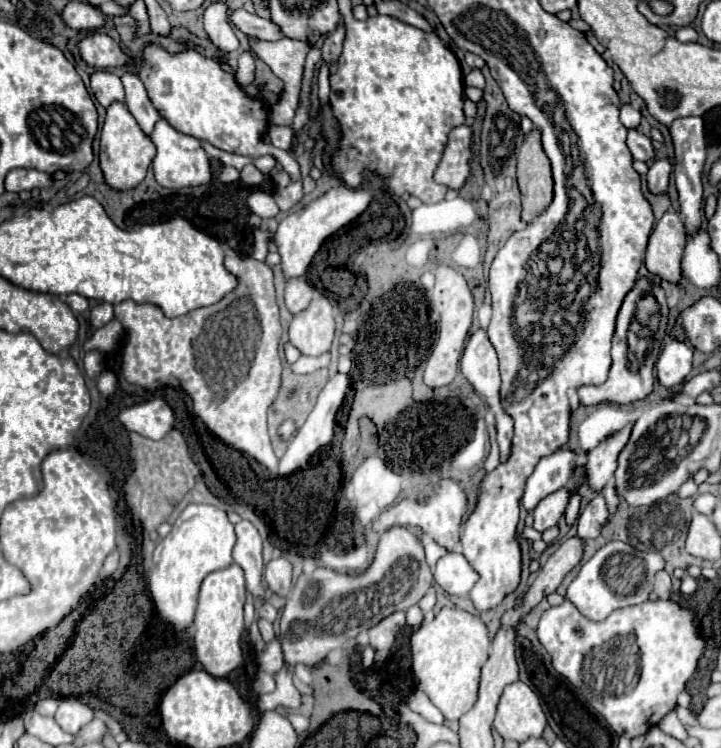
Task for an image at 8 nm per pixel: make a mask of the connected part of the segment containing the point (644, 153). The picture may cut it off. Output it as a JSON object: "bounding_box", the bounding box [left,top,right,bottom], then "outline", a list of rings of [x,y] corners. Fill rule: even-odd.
{"bounding_box":[627,129,655,161],"outline":[[[631,129],[629,135],[627,135],[627,147],[633,155],[633,159],[639,159],[639,161],[653,161],[655,159],[655,151],[653,151],[653,145],[651,145],[651,139],[641,135],[639,131]]]}

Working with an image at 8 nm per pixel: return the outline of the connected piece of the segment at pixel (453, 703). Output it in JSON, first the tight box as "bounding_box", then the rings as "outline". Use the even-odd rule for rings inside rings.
{"bounding_box":[411,607,489,721],"outline":[[[443,607],[433,621],[421,623],[411,635],[413,655],[413,679],[421,691],[425,691],[431,703],[445,715],[445,719],[457,721],[477,701],[479,673],[489,657],[489,635],[485,623],[459,607]]]}

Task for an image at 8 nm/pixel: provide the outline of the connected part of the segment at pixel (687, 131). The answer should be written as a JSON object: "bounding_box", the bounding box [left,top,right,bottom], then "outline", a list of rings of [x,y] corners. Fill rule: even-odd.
{"bounding_box":[671,117,705,231],"outline":[[[681,117],[675,119],[671,125],[671,139],[675,145],[675,183],[679,191],[681,213],[685,219],[687,231],[697,231],[701,225],[701,205],[703,205],[703,187],[701,187],[701,173],[705,163],[705,133],[703,133],[703,119],[701,117]]]}

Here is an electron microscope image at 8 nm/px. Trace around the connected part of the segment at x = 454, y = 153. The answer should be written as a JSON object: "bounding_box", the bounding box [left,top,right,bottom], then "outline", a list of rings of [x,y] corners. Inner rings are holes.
{"bounding_box":[435,125,473,189],"outline":[[[469,125],[455,127],[449,133],[449,143],[445,147],[443,159],[435,171],[435,181],[447,185],[449,189],[461,189],[471,173],[469,161],[473,157],[471,151],[473,131]]]}

